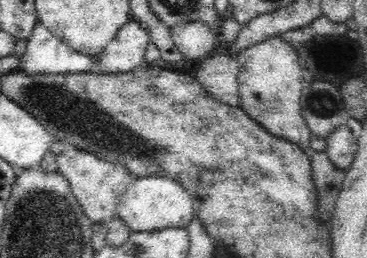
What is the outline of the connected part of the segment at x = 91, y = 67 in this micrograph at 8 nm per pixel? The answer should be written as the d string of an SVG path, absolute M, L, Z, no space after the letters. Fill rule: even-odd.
M38 17L27 38L27 47L17 70L43 75L98 71L97 56L75 50L53 34Z

